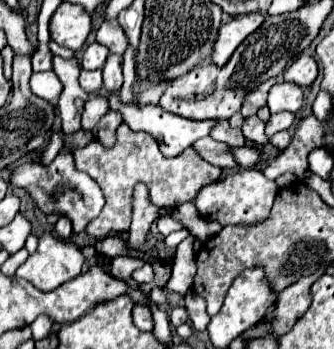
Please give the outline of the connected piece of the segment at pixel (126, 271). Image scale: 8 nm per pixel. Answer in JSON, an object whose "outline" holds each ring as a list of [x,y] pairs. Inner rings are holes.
{"outline":[[[117,255],[111,261],[111,269],[113,269],[113,275],[115,277],[131,277],[131,273],[135,269],[139,269],[141,265],[145,265],[145,261],[135,259],[135,257],[129,257],[129,255]]]}

